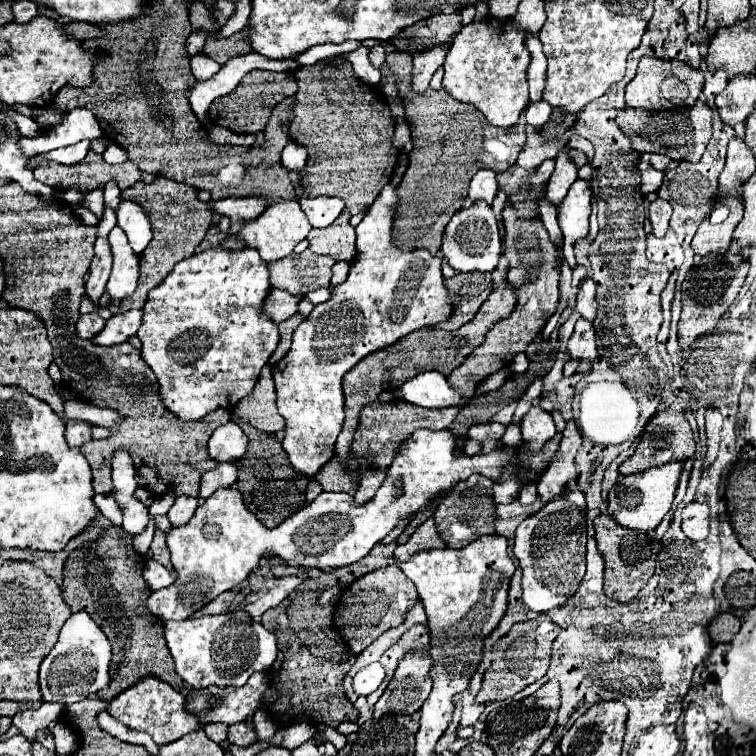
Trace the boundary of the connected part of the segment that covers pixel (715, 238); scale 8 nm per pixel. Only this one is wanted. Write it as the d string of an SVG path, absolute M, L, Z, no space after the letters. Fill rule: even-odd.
M728 196L728 204L732 204L732 210L728 218L722 224L712 226L708 220L704 220L692 240L692 250L696 256L708 256L712 252L724 252L728 250L732 242L732 232L736 224L742 220L742 202L738 196Z

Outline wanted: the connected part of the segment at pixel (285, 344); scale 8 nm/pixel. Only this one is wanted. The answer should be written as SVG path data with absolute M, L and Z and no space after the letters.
M294 314L290 316L288 320L284 320L282 324L278 324L278 330L280 330L280 342L278 342L278 348L274 350L274 354L270 356L270 364L276 364L290 348L290 342L292 342L292 332L296 330L296 326L304 320L304 316L300 314Z

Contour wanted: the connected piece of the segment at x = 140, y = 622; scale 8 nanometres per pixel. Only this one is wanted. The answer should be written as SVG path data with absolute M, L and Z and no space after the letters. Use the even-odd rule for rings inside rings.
M114 524L102 530L102 536L96 542L86 548L76 548L64 564L62 598L68 602L72 612L78 612L80 608L86 610L112 644L110 682L102 692L98 692L98 698L106 702L146 674L162 678L176 690L182 690L184 686L184 680L174 670L174 660L164 640L162 620L154 618L146 610L144 600L150 596L150 590L142 578L142 570L144 556L132 548L132 534Z

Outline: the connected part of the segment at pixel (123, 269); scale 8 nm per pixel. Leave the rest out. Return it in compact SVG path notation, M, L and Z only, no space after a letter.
M114 226L112 232L108 234L110 246L112 246L112 256L114 256L114 266L110 280L106 284L106 292L110 294L112 300L124 300L130 296L136 288L138 282L138 256L132 252L126 234L120 226Z

